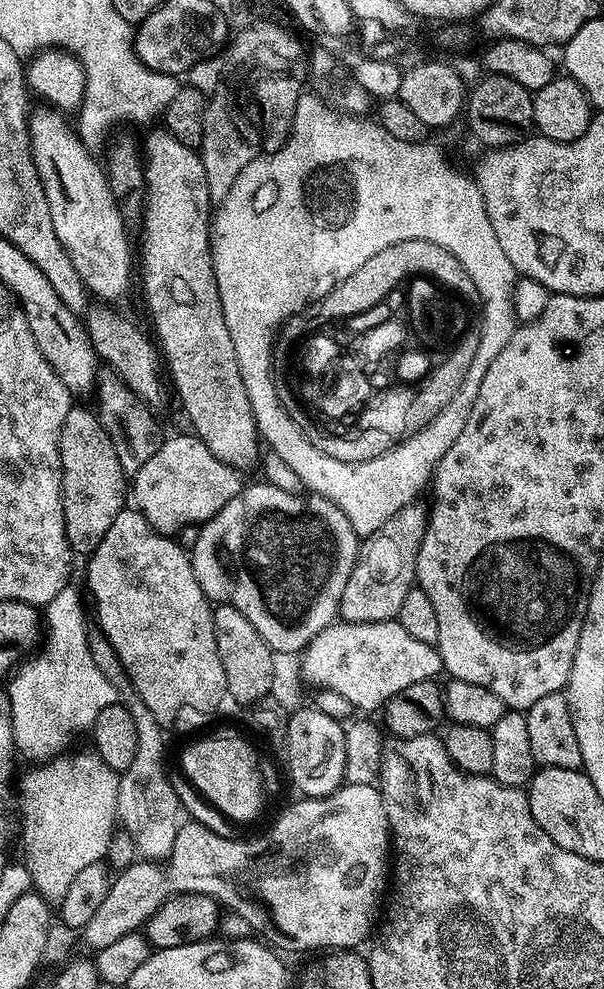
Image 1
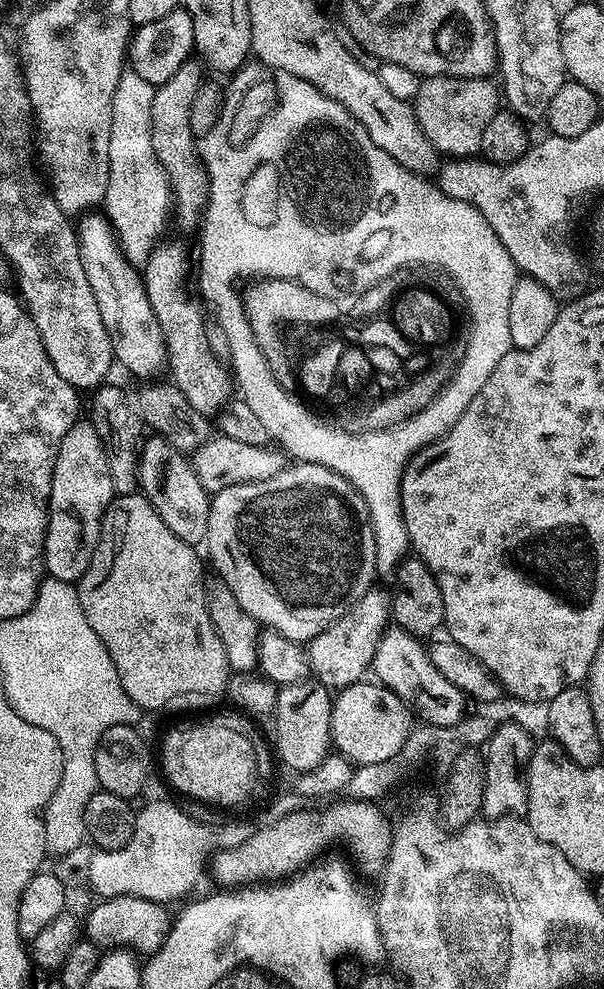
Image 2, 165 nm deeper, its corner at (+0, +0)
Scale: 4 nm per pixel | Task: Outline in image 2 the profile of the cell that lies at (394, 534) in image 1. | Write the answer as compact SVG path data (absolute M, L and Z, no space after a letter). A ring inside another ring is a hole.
M369 590L342 618L338 618L322 634L307 641L308 671L322 686L339 690L361 683L371 669L373 654L390 624L392 598L387 591Z

